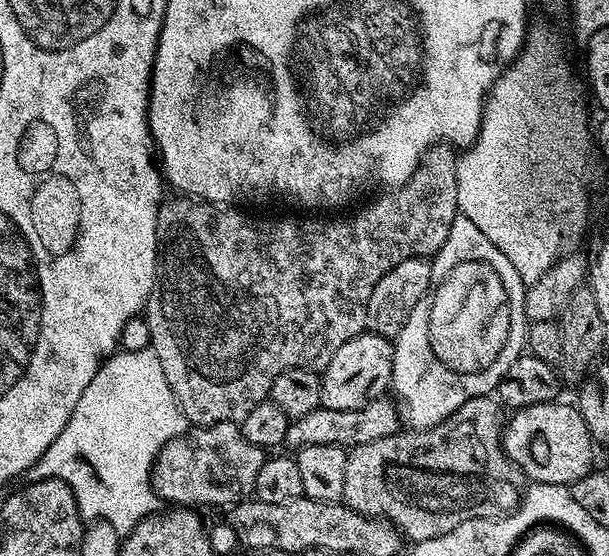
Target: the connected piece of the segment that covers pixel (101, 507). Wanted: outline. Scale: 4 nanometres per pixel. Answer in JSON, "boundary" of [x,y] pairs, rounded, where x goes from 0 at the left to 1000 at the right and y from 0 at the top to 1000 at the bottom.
{"boundary":[[[253,626],[189,631],[161,662],[158,674],[151,674],[151,689],[138,696],[138,710],[131,710],[118,754],[105,761],[105,775],[92,782],[85,804],[79,804],[79,811],[72,811],[49,842],[48,856],[59,865],[87,858],[107,865],[125,897],[136,939],[176,937],[195,962],[205,962],[240,930],[261,921],[263,896],[246,867],[246,842],[269,797],[294,786],[307,772],[305,750],[286,716],[282,696],[276,696],[276,682],[269,682],[269,660],[263,660]]]}

